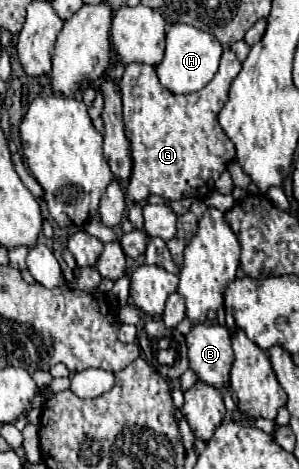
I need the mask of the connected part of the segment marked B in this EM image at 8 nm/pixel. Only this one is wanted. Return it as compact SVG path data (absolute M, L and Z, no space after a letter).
M198 323L186 335L190 369L194 369L200 381L226 387L230 365L234 361L230 331L224 325Z

